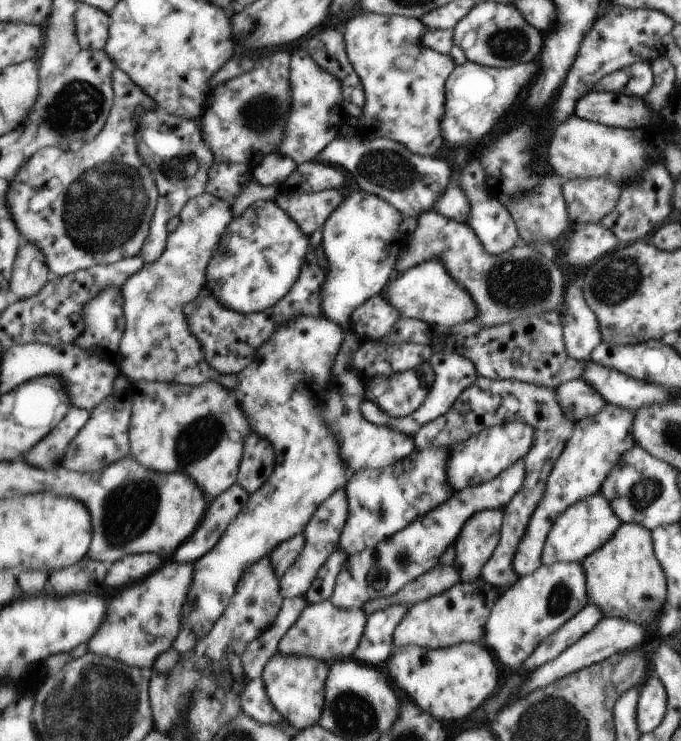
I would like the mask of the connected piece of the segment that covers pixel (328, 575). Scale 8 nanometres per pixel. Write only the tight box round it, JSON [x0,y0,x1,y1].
[304,549,346,603]

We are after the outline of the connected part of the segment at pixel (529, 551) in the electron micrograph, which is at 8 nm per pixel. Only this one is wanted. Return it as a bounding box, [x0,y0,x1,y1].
[511,403,635,577]

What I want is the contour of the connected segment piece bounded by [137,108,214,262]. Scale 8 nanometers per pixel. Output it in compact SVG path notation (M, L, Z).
M160 108L141 116L139 126L141 128L137 135L137 144L140 145L141 158L153 170L160 190L160 199L156 215L153 216L151 232L140 256L144 257L144 262L155 262L165 252L165 238L168 234L165 230L167 220L178 216L187 200L204 193L203 186L207 182L207 170L214 162L211 150L201 140L197 122L168 114Z

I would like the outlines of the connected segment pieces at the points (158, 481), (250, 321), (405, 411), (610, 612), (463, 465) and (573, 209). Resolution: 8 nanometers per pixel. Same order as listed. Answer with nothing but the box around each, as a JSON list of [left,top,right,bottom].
[[57,456,206,566],[182,287,273,372],[365,362,435,417],[581,523,665,626],[445,421,535,491],[563,177,620,224]]

